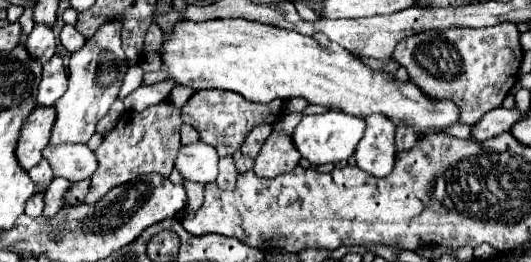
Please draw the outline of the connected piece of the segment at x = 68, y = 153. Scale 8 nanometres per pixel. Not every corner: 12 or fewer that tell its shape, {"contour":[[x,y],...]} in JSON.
{"contour":[[77,143],[47,145],[43,159],[71,183],[97,167],[93,151]]}

